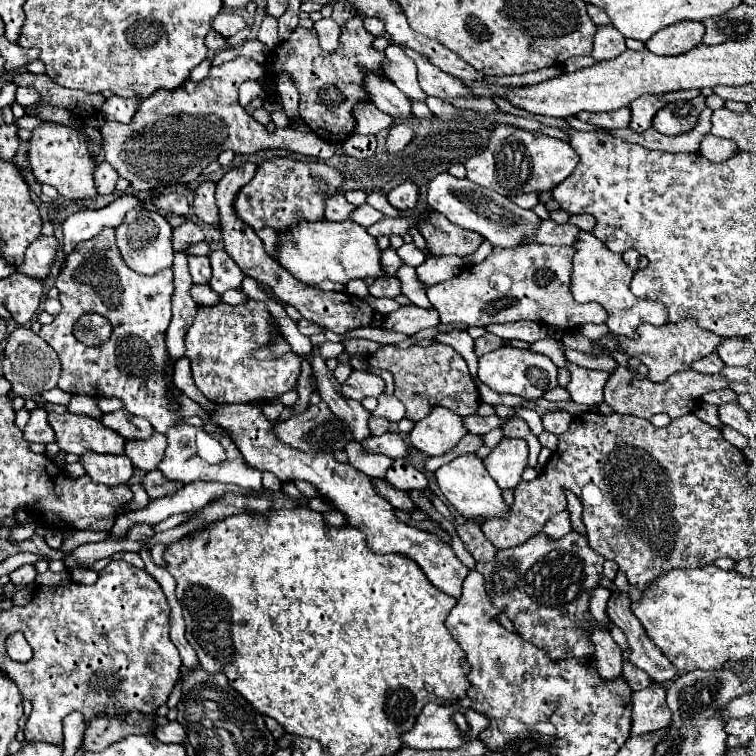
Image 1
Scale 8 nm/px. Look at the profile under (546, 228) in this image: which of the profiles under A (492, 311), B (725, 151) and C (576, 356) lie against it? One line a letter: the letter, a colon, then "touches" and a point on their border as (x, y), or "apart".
A: touches (551, 244)
B: apart
C: apart

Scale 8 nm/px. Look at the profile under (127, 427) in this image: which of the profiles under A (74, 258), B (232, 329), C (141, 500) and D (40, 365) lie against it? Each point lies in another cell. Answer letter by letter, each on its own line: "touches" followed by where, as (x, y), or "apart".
A: touches (139, 416)
B: apart
C: apart
D: apart

